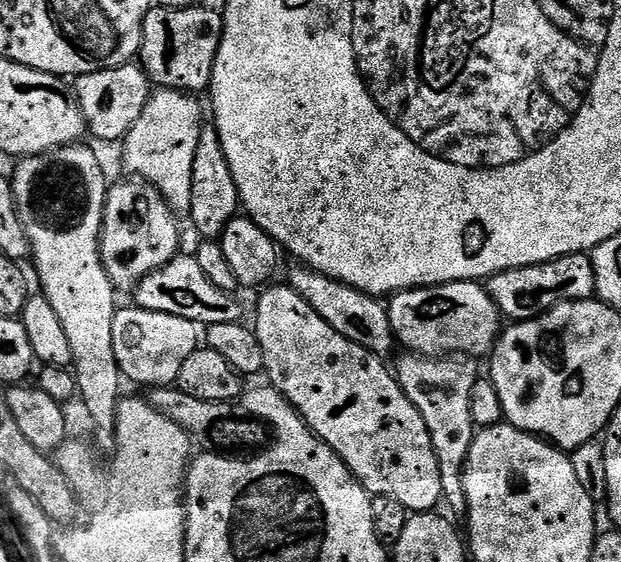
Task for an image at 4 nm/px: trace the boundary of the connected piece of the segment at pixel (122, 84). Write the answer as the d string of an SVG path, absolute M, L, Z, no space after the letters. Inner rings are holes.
M137 63L75 77L73 93L83 112L85 127L100 140L120 142L133 128L152 93L149 77Z

